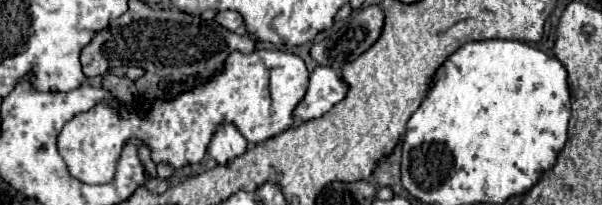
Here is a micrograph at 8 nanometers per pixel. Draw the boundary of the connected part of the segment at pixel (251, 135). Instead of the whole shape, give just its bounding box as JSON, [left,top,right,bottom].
[59,50,309,184]

